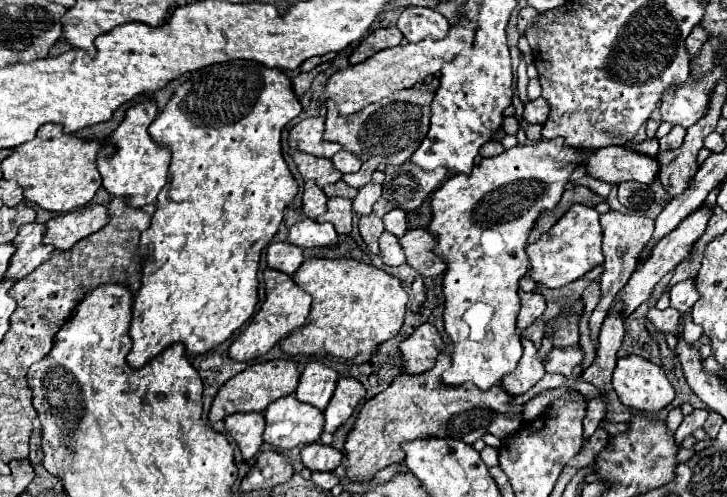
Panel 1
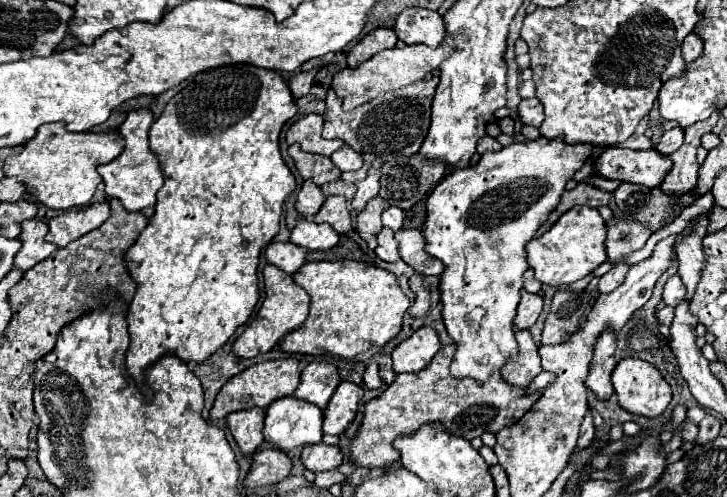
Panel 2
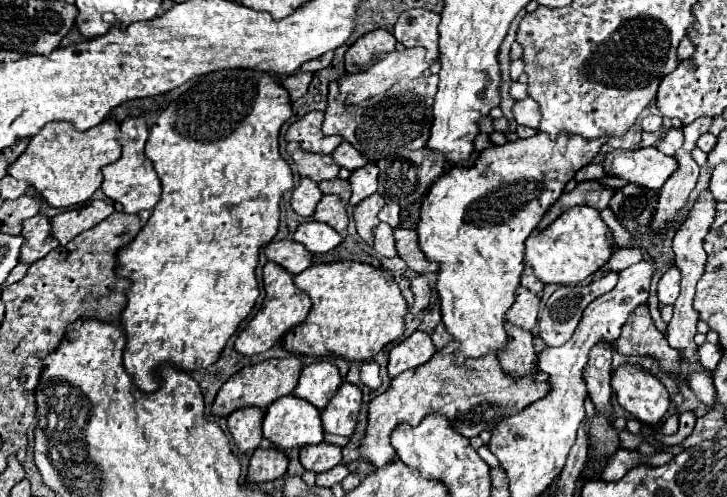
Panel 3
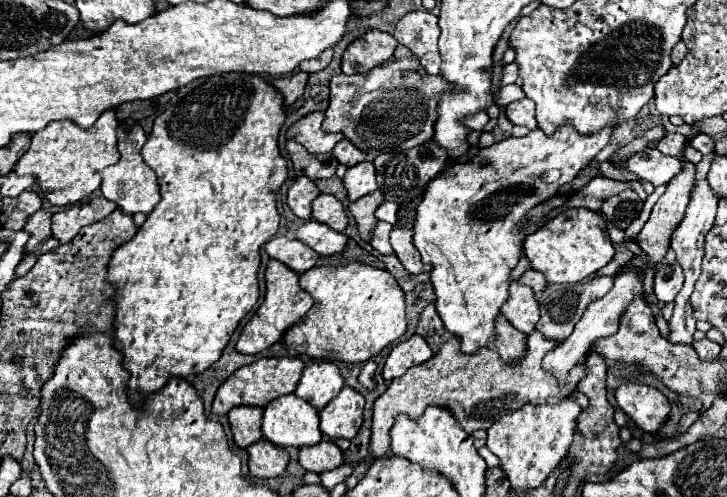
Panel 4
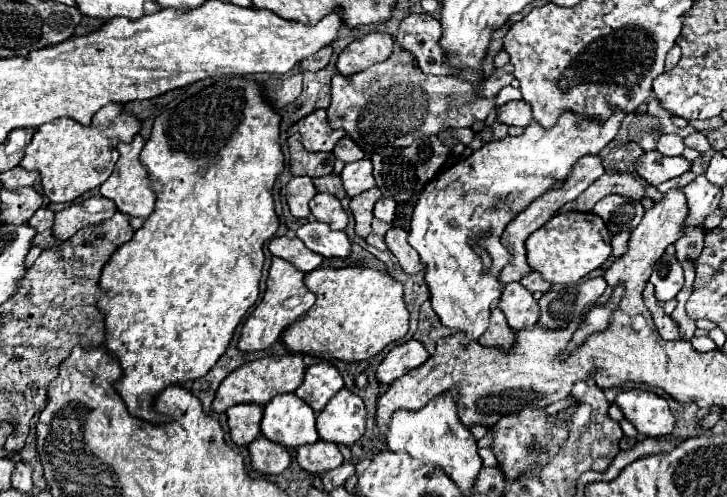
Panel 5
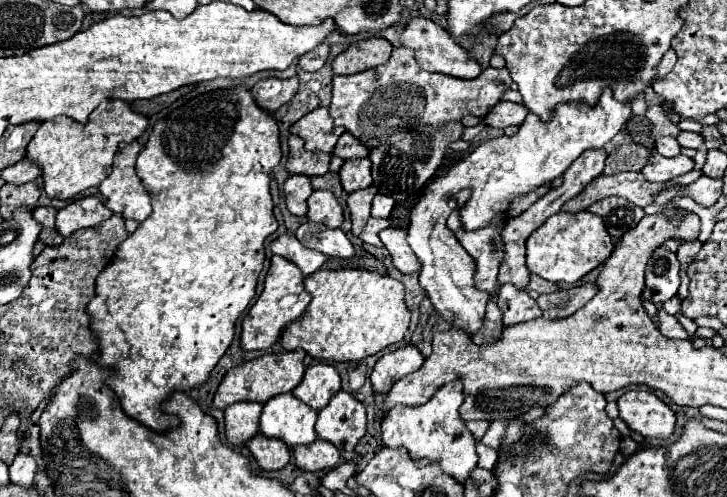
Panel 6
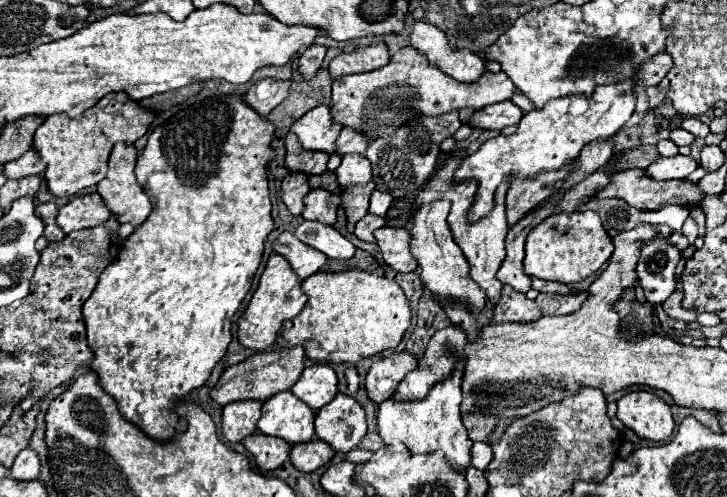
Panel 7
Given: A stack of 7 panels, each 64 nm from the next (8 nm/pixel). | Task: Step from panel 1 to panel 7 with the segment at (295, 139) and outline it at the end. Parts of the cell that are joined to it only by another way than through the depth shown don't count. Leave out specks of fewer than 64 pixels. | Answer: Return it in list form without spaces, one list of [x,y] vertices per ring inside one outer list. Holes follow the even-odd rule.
[[[316,106],[308,114],[304,114],[300,120],[296,120],[296,124],[292,124],[290,130],[298,136],[298,142],[304,148],[308,148],[308,150],[322,150],[322,152],[334,154],[336,152],[336,136],[340,134],[342,126],[338,122],[334,122],[328,106]]]

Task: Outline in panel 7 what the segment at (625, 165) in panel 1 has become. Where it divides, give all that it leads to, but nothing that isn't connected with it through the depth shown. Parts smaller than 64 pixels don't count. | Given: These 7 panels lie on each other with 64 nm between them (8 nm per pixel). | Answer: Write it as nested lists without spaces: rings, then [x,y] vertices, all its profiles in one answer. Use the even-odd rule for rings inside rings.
[[[674,156],[674,158],[658,158],[648,166],[648,176],[654,180],[672,180],[672,178],[688,178],[698,168],[698,162],[692,156]]]

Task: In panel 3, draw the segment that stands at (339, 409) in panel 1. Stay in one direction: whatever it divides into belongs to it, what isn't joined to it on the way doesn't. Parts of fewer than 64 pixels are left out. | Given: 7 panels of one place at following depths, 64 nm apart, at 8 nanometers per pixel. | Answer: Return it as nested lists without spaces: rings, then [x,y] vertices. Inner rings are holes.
[[[344,382],[340,392],[322,410],[322,428],[326,434],[352,436],[358,424],[358,414],[362,408],[362,392],[358,386]]]

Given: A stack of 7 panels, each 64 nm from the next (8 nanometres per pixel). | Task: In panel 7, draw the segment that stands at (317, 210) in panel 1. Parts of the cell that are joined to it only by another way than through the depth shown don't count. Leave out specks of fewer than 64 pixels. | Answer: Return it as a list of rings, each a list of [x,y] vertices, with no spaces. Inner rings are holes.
[[[290,172],[282,180],[282,202],[286,204],[292,216],[300,216],[300,212],[304,210],[302,198],[308,192],[310,192],[310,186],[308,186],[308,176],[304,172]]]

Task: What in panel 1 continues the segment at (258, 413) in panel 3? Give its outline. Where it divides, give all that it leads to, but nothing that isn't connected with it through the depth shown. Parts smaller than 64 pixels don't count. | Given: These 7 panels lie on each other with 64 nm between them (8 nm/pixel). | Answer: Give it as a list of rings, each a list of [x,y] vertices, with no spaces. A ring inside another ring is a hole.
[[[248,412],[248,414],[230,414],[224,420],[228,432],[232,434],[234,442],[238,444],[242,458],[250,462],[260,446],[262,446],[262,432],[264,432],[264,416],[260,412]]]

